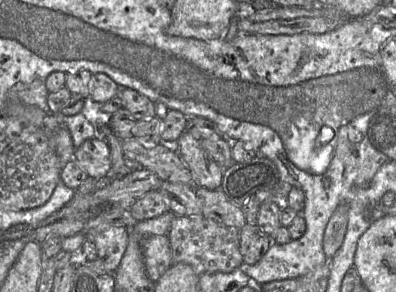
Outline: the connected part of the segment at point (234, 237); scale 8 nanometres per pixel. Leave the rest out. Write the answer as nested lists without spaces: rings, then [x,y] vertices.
[[[203,215],[193,217],[176,216],[168,233],[172,252],[172,265],[188,264],[201,276],[205,273],[230,273],[243,264],[240,252],[240,231],[229,228]]]

